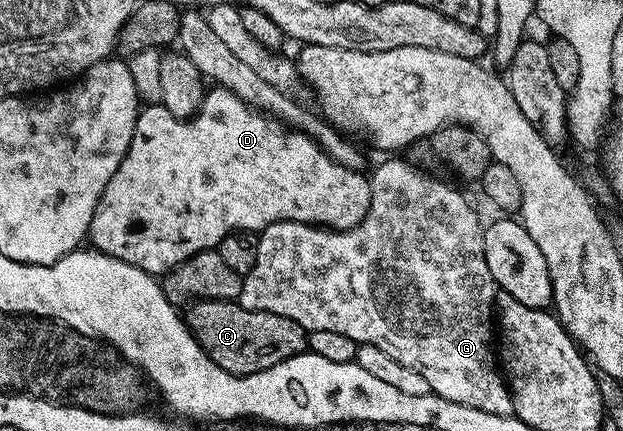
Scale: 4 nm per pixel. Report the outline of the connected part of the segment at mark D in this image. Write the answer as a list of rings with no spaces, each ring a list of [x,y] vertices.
[[[218,85],[212,86],[204,94],[199,111],[190,119],[178,119],[162,105],[154,106],[144,106],[140,110],[137,125],[133,129],[133,141],[129,141],[129,149],[121,165],[117,165],[117,173],[109,177],[109,185],[105,185],[105,193],[101,193],[101,201],[97,201],[97,209],[93,213],[89,243],[94,250],[100,251],[105,257],[125,261],[127,266],[141,269],[152,277],[162,277],[177,265],[184,263],[189,257],[202,251],[218,248],[219,242],[230,231],[262,229],[281,221],[313,223],[321,227],[329,227],[333,231],[348,231],[367,215],[367,205],[371,197],[371,181],[364,172],[345,169],[345,165],[333,161],[304,131],[296,131],[294,127],[288,127],[272,115],[255,110],[229,89]]]

